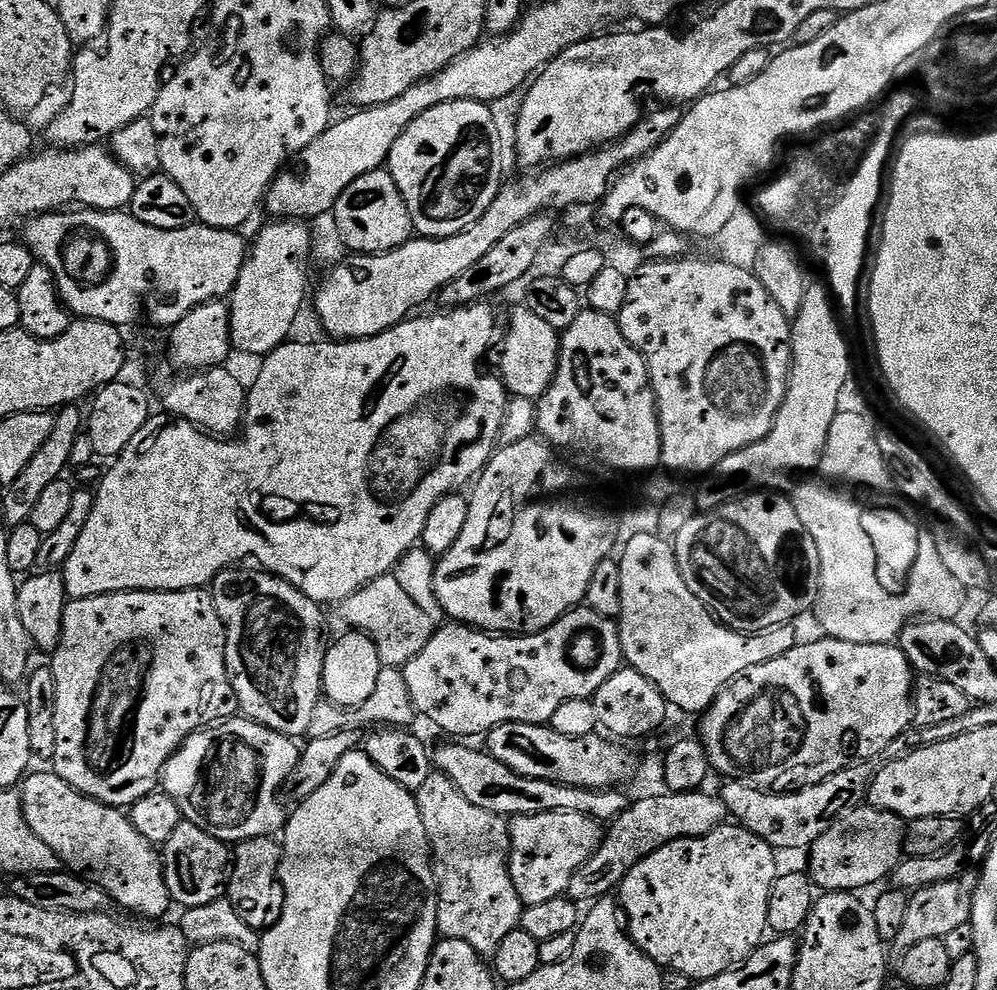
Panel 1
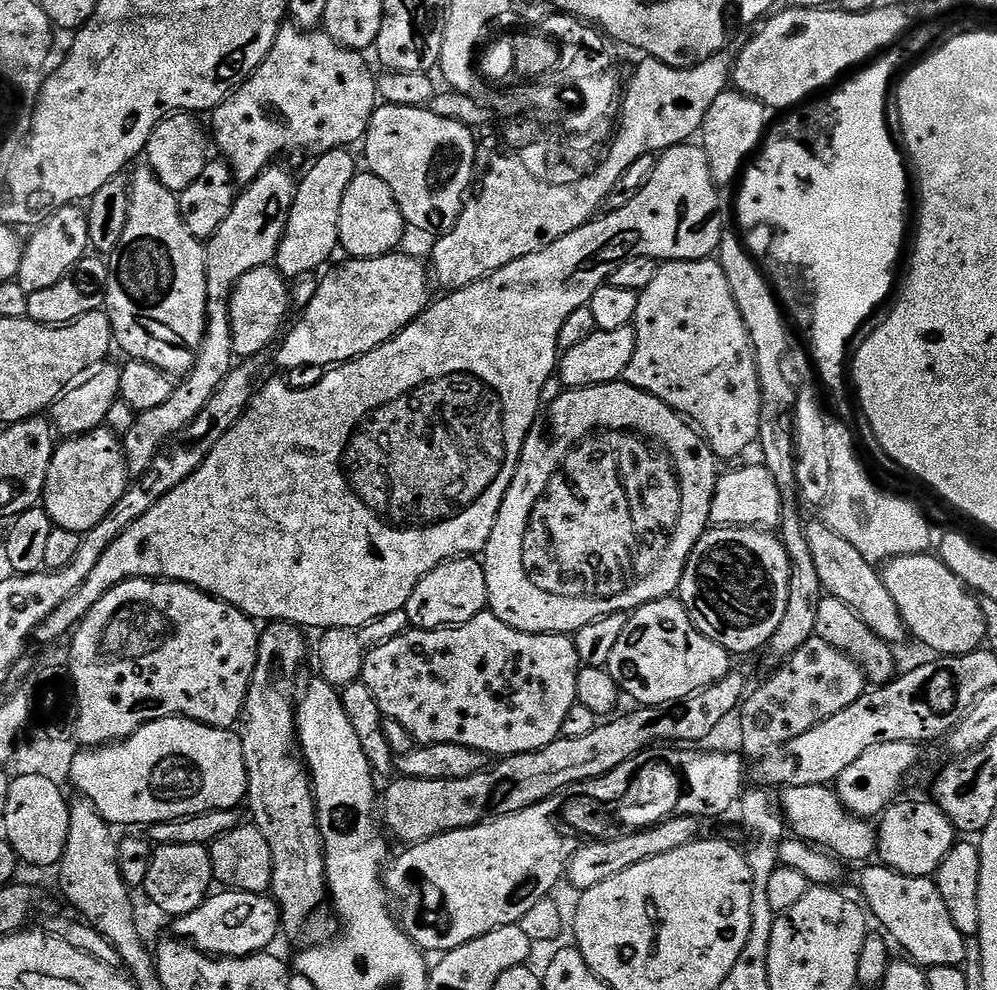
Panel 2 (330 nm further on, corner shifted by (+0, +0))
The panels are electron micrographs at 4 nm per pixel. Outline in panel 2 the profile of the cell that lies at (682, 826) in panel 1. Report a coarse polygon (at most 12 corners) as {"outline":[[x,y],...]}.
{"outline":[[785,787],[793,837],[841,861],[877,855],[876,828],[835,787]]}

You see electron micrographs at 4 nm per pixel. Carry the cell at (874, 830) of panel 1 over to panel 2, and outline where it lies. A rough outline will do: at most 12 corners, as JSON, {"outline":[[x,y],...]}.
{"outline":[[897,799],[876,828],[879,863],[935,877],[958,842],[931,799]]}

